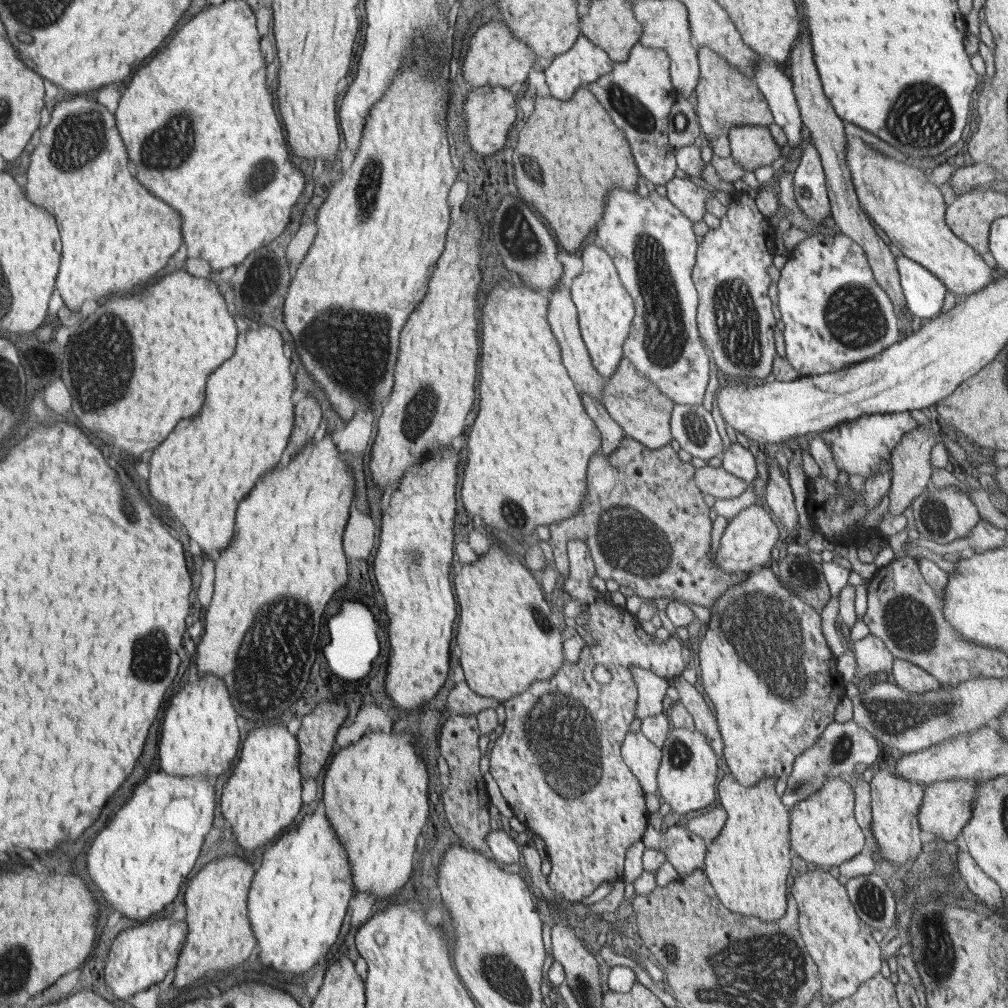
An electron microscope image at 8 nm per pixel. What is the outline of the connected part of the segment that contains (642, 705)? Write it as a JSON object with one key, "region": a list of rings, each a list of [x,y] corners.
{"region":[[[634,666],[631,675],[638,689],[636,718],[646,718],[664,712],[664,696],[668,690],[668,680],[657,676],[646,668]]]}

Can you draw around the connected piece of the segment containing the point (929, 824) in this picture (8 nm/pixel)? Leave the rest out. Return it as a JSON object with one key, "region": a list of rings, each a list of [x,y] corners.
{"region":[[[957,778],[956,780],[943,780],[927,785],[917,814],[921,830],[934,834],[935,838],[940,838],[946,843],[956,840],[956,836],[963,831],[972,818],[975,786],[978,783],[979,780],[959,780]]]}

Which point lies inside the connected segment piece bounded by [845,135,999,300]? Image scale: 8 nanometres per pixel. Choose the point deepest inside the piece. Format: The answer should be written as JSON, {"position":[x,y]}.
{"position":[900,198]}

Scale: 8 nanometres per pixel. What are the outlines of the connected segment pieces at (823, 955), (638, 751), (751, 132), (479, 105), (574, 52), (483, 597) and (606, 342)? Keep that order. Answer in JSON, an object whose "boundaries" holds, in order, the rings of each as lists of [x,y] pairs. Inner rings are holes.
{"boundaries":[[[[812,867],[806,874],[794,875],[790,895],[798,904],[798,930],[819,970],[823,1005],[854,995],[863,982],[880,973],[882,944],[874,940],[873,929],[858,917],[846,886],[828,870]]],[[[629,731],[621,746],[621,757],[636,775],[645,793],[657,794],[657,774],[661,765],[661,748],[642,734]]],[[[738,125],[729,130],[729,147],[732,160],[745,171],[771,166],[786,153],[786,149],[776,144],[766,125]]],[[[486,85],[471,90],[464,102],[463,111],[466,134],[472,150],[484,156],[496,154],[498,150],[503,152],[503,146],[508,140],[508,131],[512,129],[514,121],[521,117],[515,95],[515,89],[501,86]]],[[[580,35],[570,50],[557,55],[544,70],[550,96],[567,101],[578,87],[609,73],[613,63],[602,47]]],[[[492,546],[488,549],[488,552],[485,552],[478,560],[468,563],[462,567],[460,574],[456,574],[455,578],[455,587],[456,594],[460,602],[460,630],[458,630],[458,646],[462,648],[462,658],[460,658],[460,664],[464,668],[465,679],[468,686],[480,696],[483,697],[492,697],[497,698],[499,701],[506,701],[511,696],[520,694],[524,692],[534,681],[541,681],[550,678],[554,673],[560,670],[561,666],[564,664],[565,654],[563,653],[563,636],[560,636],[558,630],[550,630],[550,628],[544,628],[538,620],[536,620],[536,614],[534,610],[526,604],[526,600],[522,598],[522,594],[518,592],[518,582],[522,578],[522,572],[520,572],[520,564],[518,564],[519,558],[517,555],[511,551],[504,550],[500,546]]],[[[594,243],[582,252],[583,269],[569,285],[571,299],[577,308],[579,331],[589,352],[594,369],[601,376],[610,378],[623,357],[623,342],[628,336],[634,315],[635,304],[630,293],[620,280],[612,257]]]]}

